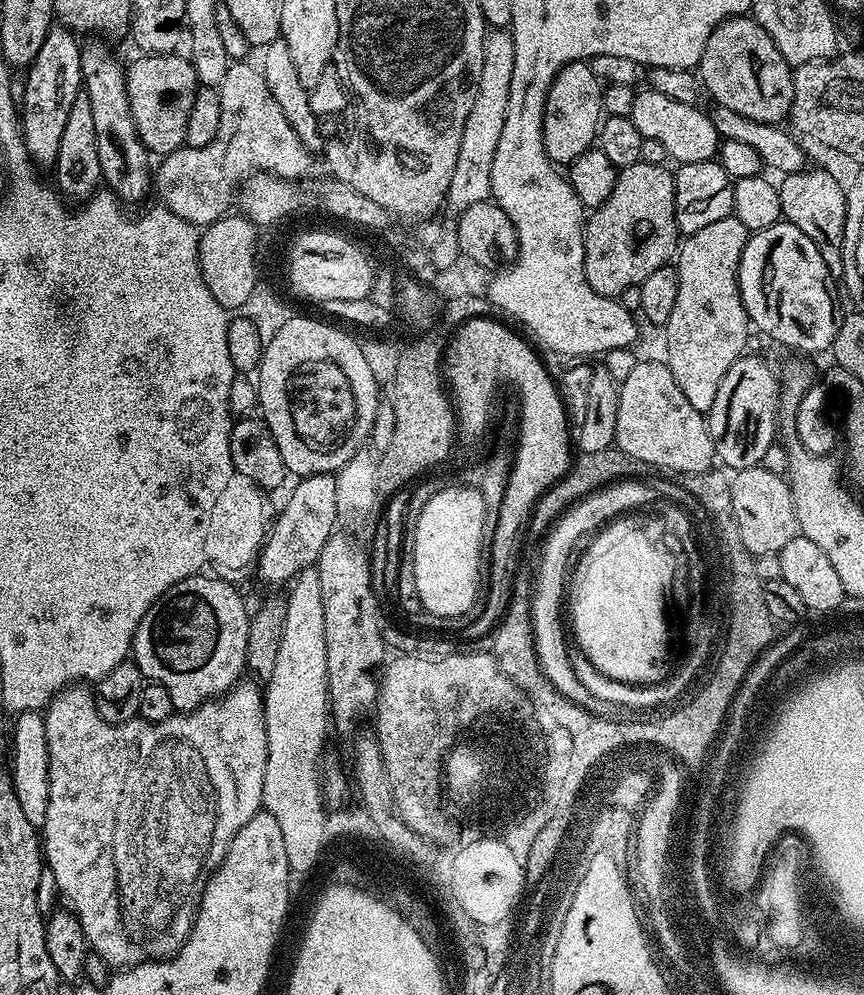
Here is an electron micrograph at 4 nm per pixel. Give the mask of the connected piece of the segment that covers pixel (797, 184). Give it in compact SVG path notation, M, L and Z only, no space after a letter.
M812 166L807 170L789 172L779 181L781 217L787 223L798 226L814 246L818 246L818 254L826 261L826 270L837 278L844 275L844 227L846 226L846 188L839 184L837 177L823 168Z

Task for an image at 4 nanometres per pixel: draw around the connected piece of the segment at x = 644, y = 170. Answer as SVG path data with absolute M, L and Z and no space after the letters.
M635 164L619 169L614 190L602 206L591 209L584 225L584 273L586 282L598 294L618 298L628 288L635 288L646 274L669 263L678 251L676 227L676 177L671 167L663 164Z

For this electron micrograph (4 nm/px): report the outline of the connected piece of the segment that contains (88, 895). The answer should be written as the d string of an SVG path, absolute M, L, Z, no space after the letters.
M238 682L229 692L216 697L214 700L207 700L202 706L198 706L193 712L182 712L174 714L170 718L166 718L157 724L151 724L145 720L135 718L126 721L124 724L111 724L99 714L96 708L96 699L93 689L88 686L69 686L63 688L61 692L53 696L52 701L46 706L46 711L43 713L46 742L49 744L49 806L46 811L45 824L42 827L42 856L46 861L46 868L52 871L52 880L56 883L58 891L64 895L64 900L67 907L78 918L78 922L84 931L84 937L88 939L89 949L93 953L96 952L108 964L113 964L113 969L123 970L132 967L133 964L145 964L148 960L166 960L176 955L180 948L188 940L188 935L192 929L192 923L196 921L196 911L200 908L200 899L204 893L204 887L208 884L208 877L215 872L216 867L226 858L230 842L238 834L238 830L242 830L242 826L246 826L246 822L250 822L250 818L254 818L254 814L261 811L264 799L262 798L262 782L266 778L266 754L268 753L268 743L266 742L266 722L264 721L264 697L262 688L259 683L251 682L252 684L244 684Z

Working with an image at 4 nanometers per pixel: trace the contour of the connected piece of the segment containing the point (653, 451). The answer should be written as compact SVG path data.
M641 359L630 370L626 379L619 381L620 397L618 398L618 426L616 427L615 447L621 448L630 458L642 462L649 469L665 468L668 472L679 474L691 472L699 474L707 472L716 460L714 442L708 433L708 422L705 413L694 410L682 390L678 390L678 382L674 382L674 374L667 363L656 360Z

